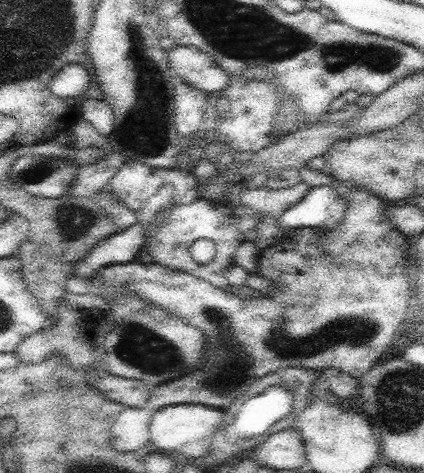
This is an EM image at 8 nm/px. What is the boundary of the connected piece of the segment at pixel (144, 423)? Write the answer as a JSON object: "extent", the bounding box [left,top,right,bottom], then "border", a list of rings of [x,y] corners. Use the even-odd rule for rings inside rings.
{"extent":[111,405,154,453],"border":[[[144,405],[126,408],[115,416],[111,444],[118,453],[137,452],[151,441],[150,429],[154,413]]]}

